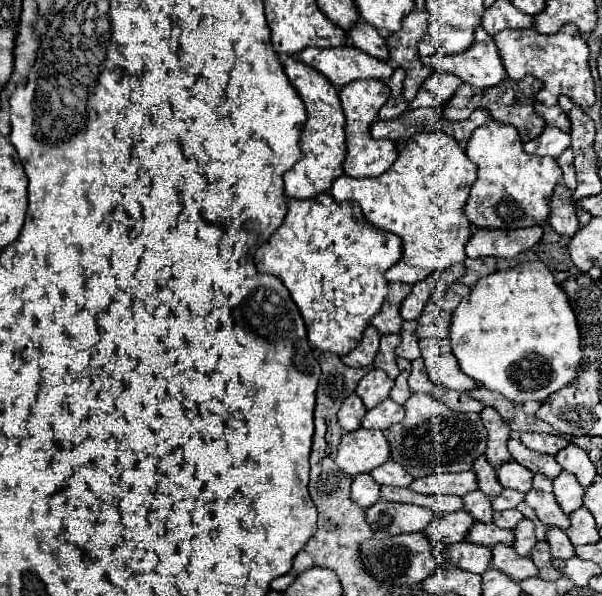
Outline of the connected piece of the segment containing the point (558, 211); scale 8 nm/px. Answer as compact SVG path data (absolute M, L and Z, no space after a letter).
M558 184L554 188L554 194L550 198L550 216L548 216L550 226L564 236L574 236L576 230L580 228L578 218L576 218L576 208L572 200L572 190L566 188L564 184Z

